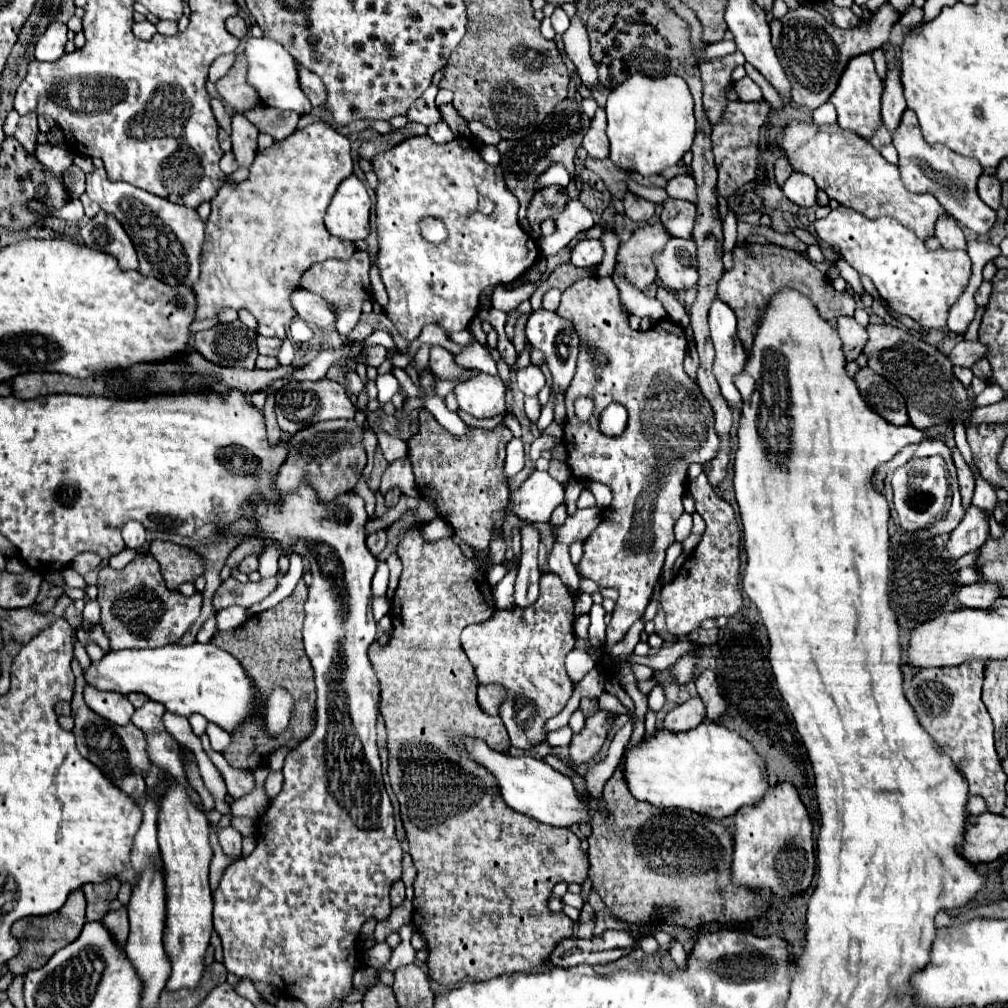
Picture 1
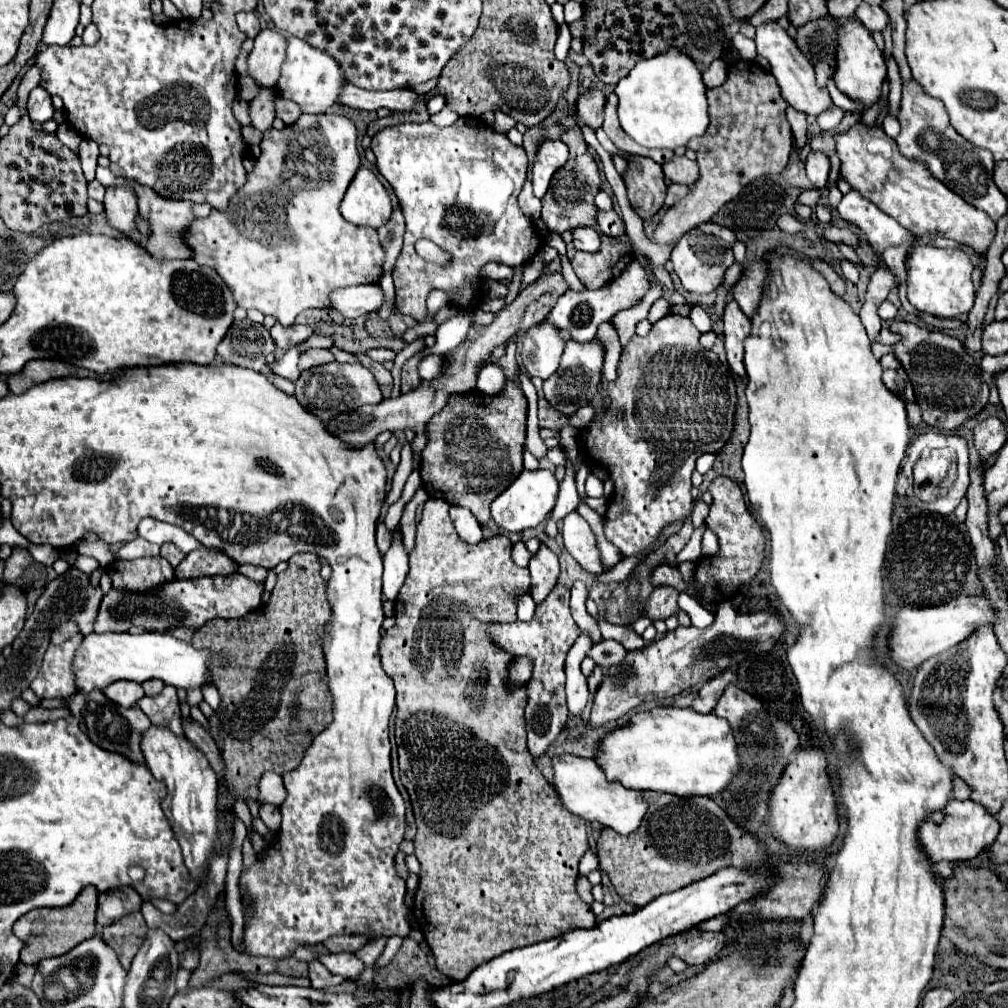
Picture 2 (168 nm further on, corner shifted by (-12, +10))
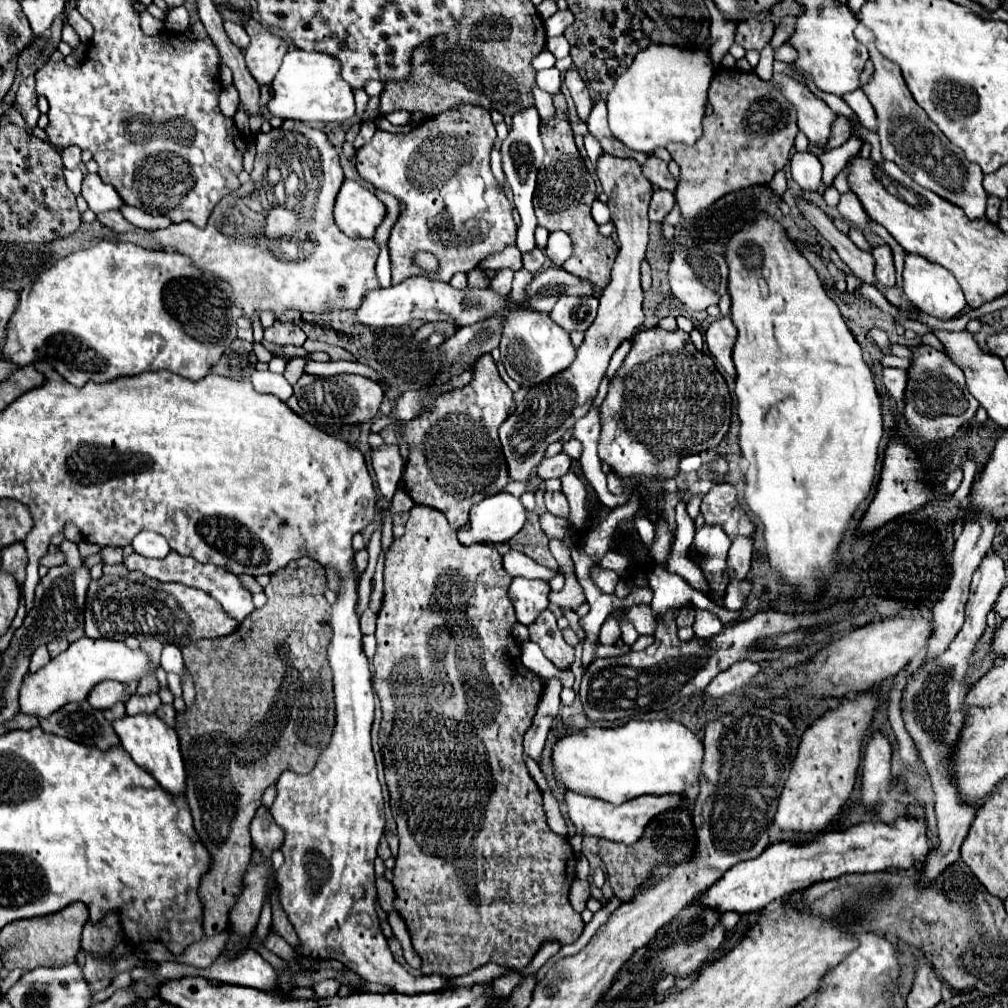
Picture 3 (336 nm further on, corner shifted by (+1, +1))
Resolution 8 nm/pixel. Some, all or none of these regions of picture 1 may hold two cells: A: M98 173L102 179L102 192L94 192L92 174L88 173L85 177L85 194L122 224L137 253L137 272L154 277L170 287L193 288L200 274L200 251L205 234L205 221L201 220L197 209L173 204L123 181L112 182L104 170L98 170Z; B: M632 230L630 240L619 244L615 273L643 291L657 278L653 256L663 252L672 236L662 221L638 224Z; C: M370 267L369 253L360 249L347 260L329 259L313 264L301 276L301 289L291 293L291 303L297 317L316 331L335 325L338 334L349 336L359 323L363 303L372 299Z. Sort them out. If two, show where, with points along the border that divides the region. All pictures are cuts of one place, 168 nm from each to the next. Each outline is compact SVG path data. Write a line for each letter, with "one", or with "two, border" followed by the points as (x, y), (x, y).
A: one
B: one
C: two, border (301, 289), (319, 294), (334, 306), (336, 311), (335, 324)

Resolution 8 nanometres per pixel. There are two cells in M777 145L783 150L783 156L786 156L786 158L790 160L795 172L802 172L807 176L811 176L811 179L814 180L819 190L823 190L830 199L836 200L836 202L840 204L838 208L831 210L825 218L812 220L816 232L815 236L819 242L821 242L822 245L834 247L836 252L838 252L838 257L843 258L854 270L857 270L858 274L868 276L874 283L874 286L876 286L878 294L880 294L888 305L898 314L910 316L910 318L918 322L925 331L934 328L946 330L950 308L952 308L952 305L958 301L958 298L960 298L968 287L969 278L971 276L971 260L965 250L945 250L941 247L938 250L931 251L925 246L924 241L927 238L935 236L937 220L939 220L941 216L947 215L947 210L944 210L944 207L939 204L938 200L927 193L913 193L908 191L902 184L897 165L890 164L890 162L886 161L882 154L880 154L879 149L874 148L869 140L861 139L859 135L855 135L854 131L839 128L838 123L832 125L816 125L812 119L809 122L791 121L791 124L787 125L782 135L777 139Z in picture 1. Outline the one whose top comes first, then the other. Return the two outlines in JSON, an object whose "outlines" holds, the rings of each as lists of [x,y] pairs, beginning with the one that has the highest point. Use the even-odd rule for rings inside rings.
{"outlines":[[[[812,119],[809,122],[791,121],[791,124],[787,125],[782,135],[777,139],[777,145],[783,150],[783,156],[790,160],[795,172],[802,172],[811,176],[811,179],[816,183],[816,187],[826,192],[830,199],[836,200],[841,206],[857,210],[868,219],[894,218],[902,226],[925,241],[927,238],[935,236],[937,220],[941,216],[947,215],[947,210],[944,210],[944,207],[939,204],[934,196],[908,191],[902,184],[898,166],[886,161],[880,154],[879,149],[874,148],[869,140],[861,139],[859,135],[855,135],[854,131],[839,128],[838,123],[816,125]]],[[[838,206],[820,220],[812,220],[815,236],[830,245],[858,274],[868,276],[878,294],[902,316],[910,316],[923,330],[946,330],[950,308],[966,291],[971,276],[971,260],[965,250],[931,251],[921,237],[894,218],[866,218],[850,207]]]]}

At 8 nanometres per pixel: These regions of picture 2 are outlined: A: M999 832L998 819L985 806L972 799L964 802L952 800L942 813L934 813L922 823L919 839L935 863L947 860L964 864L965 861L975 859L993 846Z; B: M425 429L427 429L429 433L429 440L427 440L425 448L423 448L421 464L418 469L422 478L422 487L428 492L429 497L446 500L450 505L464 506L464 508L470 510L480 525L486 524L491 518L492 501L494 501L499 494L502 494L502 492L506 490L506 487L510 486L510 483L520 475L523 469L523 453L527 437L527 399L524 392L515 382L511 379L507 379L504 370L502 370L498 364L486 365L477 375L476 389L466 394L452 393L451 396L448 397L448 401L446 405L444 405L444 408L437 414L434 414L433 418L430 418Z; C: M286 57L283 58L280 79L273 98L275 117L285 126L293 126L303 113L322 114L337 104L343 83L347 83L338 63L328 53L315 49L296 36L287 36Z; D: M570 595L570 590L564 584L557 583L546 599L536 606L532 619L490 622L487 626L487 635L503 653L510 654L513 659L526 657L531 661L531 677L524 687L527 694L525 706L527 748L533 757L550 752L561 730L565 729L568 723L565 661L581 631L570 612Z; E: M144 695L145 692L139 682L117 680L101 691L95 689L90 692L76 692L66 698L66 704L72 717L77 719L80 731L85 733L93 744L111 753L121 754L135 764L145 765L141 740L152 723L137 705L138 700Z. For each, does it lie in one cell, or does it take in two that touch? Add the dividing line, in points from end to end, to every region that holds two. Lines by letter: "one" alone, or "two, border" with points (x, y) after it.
A: one
B: two, border (507, 379), (504, 388), (495, 396), (485, 396), (475, 389)
C: two, border (276, 94), (294, 101), (303, 112)
D: one
E: two, border (101, 690), (114, 703), (124, 707), (136, 705)

